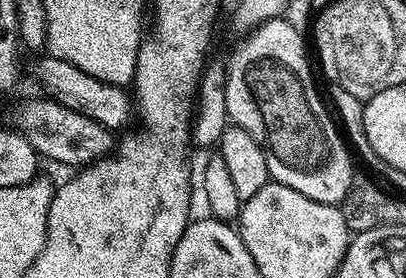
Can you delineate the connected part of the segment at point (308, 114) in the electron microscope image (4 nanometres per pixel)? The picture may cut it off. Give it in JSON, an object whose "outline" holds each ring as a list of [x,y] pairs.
{"outline":[[[283,17],[271,19],[246,32],[242,36],[243,40],[236,45],[231,60],[225,63],[227,118],[234,126],[245,129],[245,133],[249,133],[249,137],[253,137],[257,145],[261,145],[265,153],[265,165],[269,165],[269,173],[274,182],[289,185],[289,189],[297,189],[297,193],[305,193],[305,197],[313,201],[339,205],[346,197],[353,178],[353,155],[328,104],[325,99],[323,104],[323,99],[315,88],[311,63],[306,59],[307,47],[303,44],[298,29],[285,20]]]}

